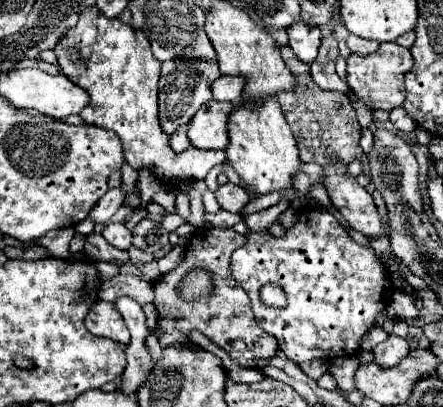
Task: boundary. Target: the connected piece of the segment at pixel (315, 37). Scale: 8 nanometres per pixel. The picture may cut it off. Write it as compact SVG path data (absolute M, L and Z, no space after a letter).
M303 21L295 23L295 27L287 27L289 47L293 53L307 65L311 65L317 57L317 49L321 43L321 31L315 25L307 25Z

